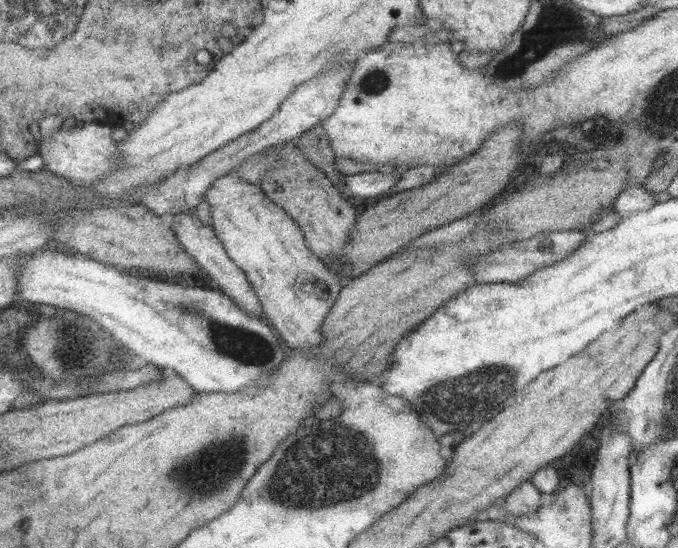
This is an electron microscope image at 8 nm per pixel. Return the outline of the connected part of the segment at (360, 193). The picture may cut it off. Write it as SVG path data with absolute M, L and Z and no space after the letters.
M399 170L392 173L376 173L369 171L353 175L343 175L345 193L343 197L350 196L353 200L366 202L369 198L384 195L389 188L399 180Z

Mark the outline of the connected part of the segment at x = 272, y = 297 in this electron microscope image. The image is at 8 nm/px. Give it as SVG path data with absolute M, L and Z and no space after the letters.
M232 171L213 180L202 200L209 206L211 229L215 231L230 260L245 273L245 279L257 295L257 304L261 305L261 313L266 316L267 324L290 349L301 350L307 356L318 353L311 352L311 348L317 350L317 346L321 346L321 338L324 337L321 336L321 324L334 300L339 296L342 287L341 276L324 266L324 263L307 248L303 231L293 222L293 217L277 206L259 185L241 182Z

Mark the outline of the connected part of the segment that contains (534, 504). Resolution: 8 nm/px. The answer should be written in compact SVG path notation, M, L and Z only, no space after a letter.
M530 480L521 482L499 503L501 514L527 515L533 511L537 512L537 507L541 505L541 500L539 500L541 493Z

